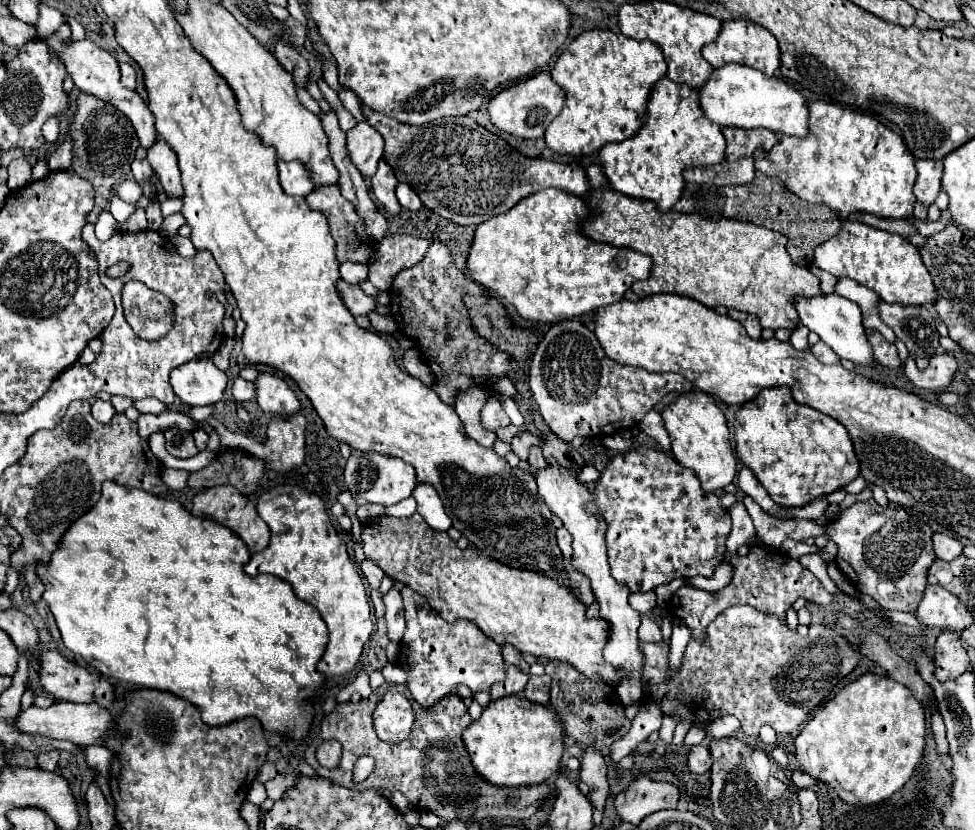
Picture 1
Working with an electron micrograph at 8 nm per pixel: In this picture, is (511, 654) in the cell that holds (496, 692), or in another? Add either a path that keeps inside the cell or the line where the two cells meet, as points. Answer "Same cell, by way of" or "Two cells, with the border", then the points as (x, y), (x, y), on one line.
Two cells, with the border (507, 666), (513, 665), (517, 668), (520, 668), (524, 673), (529, 673)

